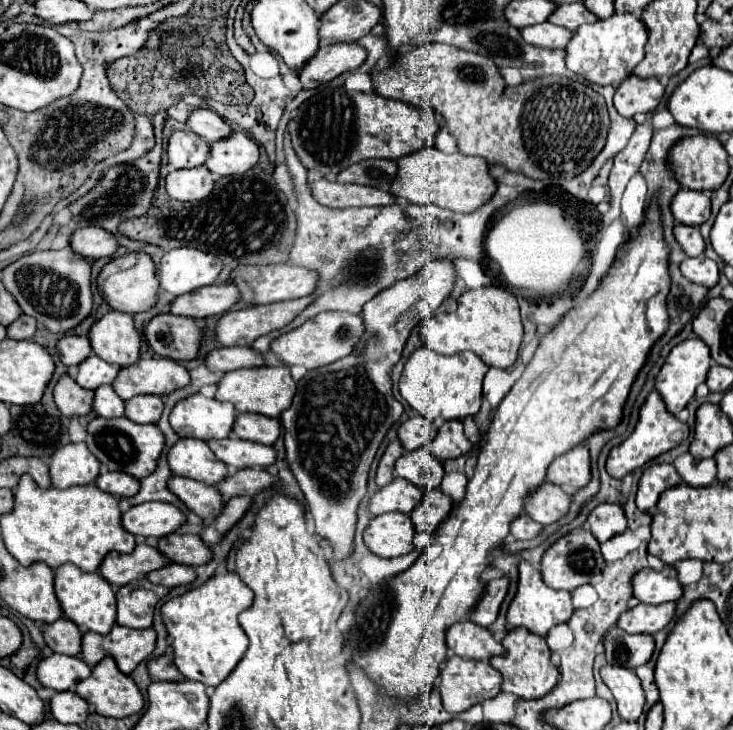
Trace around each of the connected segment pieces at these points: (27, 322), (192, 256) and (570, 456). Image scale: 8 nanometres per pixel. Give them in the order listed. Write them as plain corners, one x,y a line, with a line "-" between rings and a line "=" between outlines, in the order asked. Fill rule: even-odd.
22,314
16,322
12,322
12,326
8,326
8,338
12,340
28,340
34,336
34,332
36,332
36,320
26,314
=
176,248
164,254
160,264
160,286
174,296
210,286
222,272
222,260
196,248
=
584,446
572,448
568,454
556,458
548,468
548,480
562,486
570,494
588,486
590,478
590,454

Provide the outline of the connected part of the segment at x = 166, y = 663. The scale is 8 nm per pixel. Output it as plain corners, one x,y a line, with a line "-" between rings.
166,652
154,660
148,662
148,672
152,676
152,680
166,680
166,682
176,682
176,680
184,680
184,676
178,672
176,664
174,664
174,654

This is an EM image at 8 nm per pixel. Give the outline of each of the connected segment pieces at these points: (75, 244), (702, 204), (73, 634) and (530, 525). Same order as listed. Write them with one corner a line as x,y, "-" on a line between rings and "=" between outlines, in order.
100,226
80,228
72,236
72,250
84,258
112,258
118,246
116,238
=
680,190
672,200
672,214
682,224
700,226
710,218
710,198
702,192
=
60,618
48,624
44,630
44,638
46,638
46,644
58,654
78,656
82,650
82,644
80,644
82,632
72,620
66,620
66,618
=
526,514
516,518
516,522
512,522
512,526
510,526
510,534
516,540
532,540
540,534
540,530
542,530
542,526
538,522
532,522
532,518
528,518

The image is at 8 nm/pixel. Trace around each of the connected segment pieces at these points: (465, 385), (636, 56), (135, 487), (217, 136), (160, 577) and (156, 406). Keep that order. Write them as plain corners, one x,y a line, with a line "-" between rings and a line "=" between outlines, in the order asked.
426,346
418,348
406,362
400,378
402,398
418,410
430,422
462,420
474,416
480,410
482,402
482,378
488,372
488,366
476,354
452,354
440,356
=
614,14
612,18
598,20
592,26
580,26
566,48
566,64
572,72
596,84
620,84
630,76
634,66
644,58
646,26
640,14
=
104,472
96,480
96,486
104,492
110,492
118,498
128,498
134,496
140,490
140,482
124,472
=
200,108
200,110
192,112
186,124
192,132
202,136
210,144
214,144
218,140
224,140
224,138
232,136
232,132
234,132
232,126
224,118
220,118
216,112
212,112
208,108
=
170,564
170,566
164,566
164,568
148,574
148,580
152,584
162,584
168,588
188,586
196,580
196,570
192,566
184,566
184,564
=
136,396
126,402
126,416
136,424
156,424
162,410
164,402
160,396

